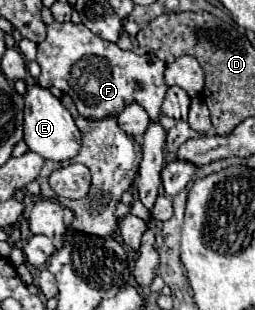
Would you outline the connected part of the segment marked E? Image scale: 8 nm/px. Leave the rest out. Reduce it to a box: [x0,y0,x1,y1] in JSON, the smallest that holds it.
[24,83,80,163]

